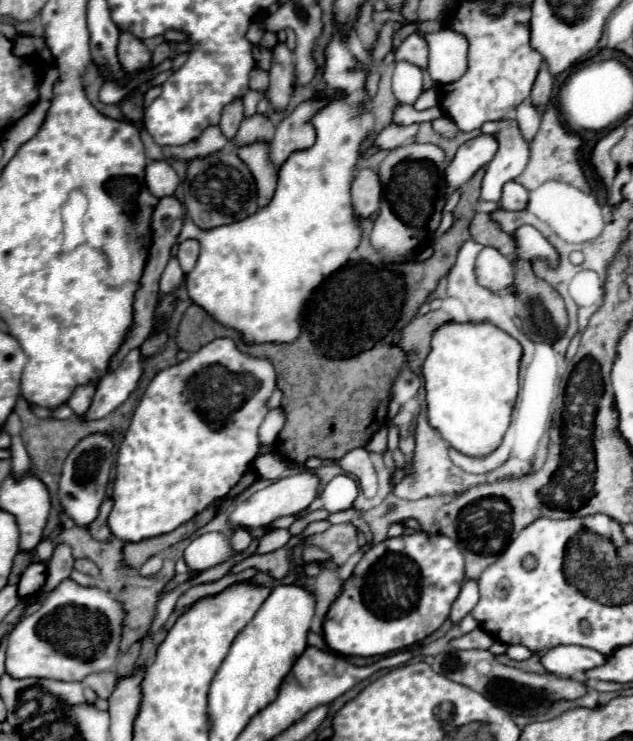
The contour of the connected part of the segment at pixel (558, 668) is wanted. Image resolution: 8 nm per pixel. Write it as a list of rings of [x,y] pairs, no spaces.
[[[556,646],[540,660],[548,672],[562,678],[578,678],[586,670],[598,668],[608,662],[604,654],[584,646]]]

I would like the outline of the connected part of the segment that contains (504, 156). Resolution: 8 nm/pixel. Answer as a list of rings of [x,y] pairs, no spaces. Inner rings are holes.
[[[500,120],[486,122],[482,126],[484,134],[494,134],[500,142],[500,148],[492,162],[486,168],[486,176],[482,180],[482,200],[500,200],[502,186],[516,178],[528,164],[530,146],[522,138],[516,120]]]

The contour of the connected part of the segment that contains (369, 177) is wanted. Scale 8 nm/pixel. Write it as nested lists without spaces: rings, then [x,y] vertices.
[[[370,168],[360,170],[352,180],[350,194],[352,194],[352,206],[356,212],[356,218],[358,220],[370,218],[378,210],[382,200],[382,186],[376,170],[370,170]]]

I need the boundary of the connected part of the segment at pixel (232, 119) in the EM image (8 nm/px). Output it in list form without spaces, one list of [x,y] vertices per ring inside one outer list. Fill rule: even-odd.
[[[234,100],[232,104],[228,104],[224,108],[224,114],[222,114],[222,120],[220,120],[220,130],[226,138],[234,138],[236,132],[238,132],[238,126],[244,118],[244,108],[242,108],[242,102],[240,100]]]

